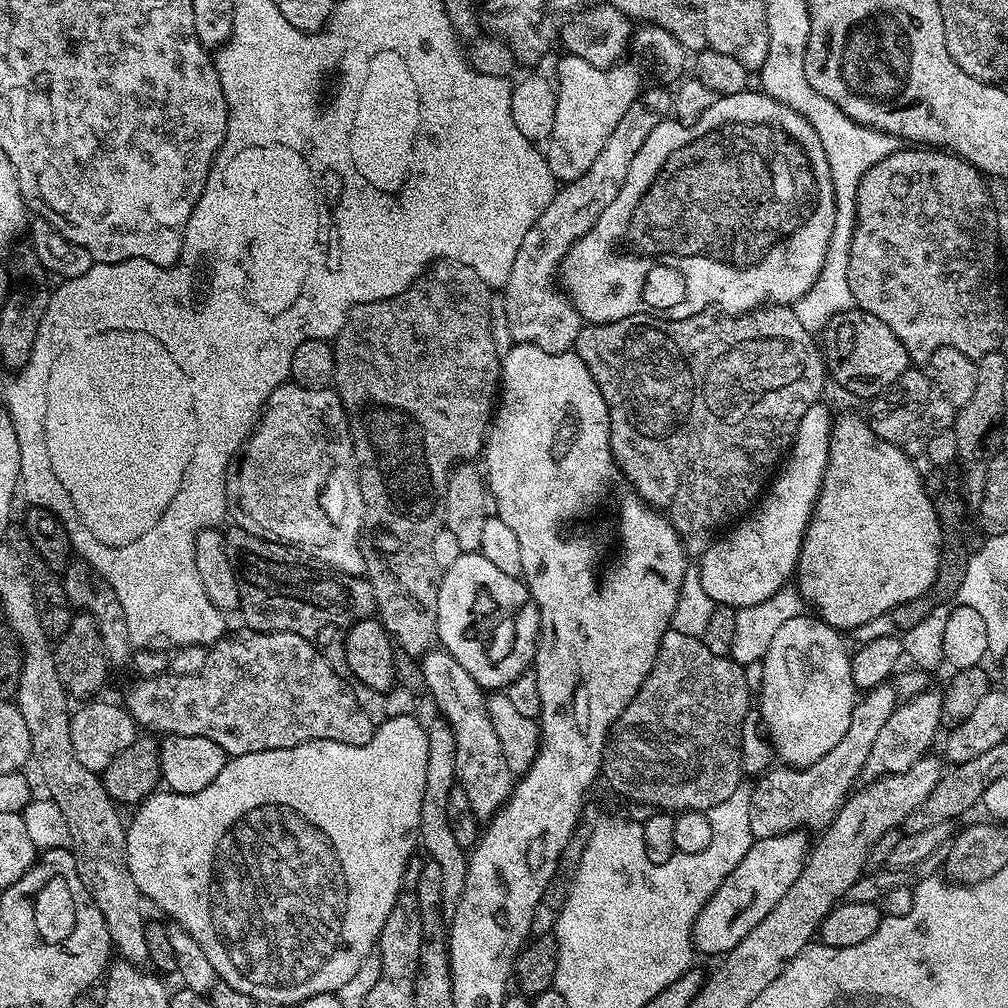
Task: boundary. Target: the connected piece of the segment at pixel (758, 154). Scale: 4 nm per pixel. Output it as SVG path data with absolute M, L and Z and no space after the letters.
M752 91L719 97L714 106L706 110L706 114L691 122L665 118L661 124L654 126L654 130L650 130L650 138L642 142L642 150L638 150L634 162L630 162L630 170L626 170L626 182L622 182L618 198L606 206L598 222L594 222L592 229L583 238L574 242L560 263L559 287L578 310L581 321L605 324L645 314L663 314L673 320L681 320L709 311L713 306L718 306L719 311L725 314L739 314L753 311L769 302L791 306L812 289L822 270L830 236L834 234L836 199L832 193L830 162L826 162L826 150L822 150L822 142L818 134L814 134L814 126L810 126L802 114L790 110L790 106L782 106L782 102L764 95L763 91Z

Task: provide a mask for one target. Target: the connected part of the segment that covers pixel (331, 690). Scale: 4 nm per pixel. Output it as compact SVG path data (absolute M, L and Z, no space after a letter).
M243 630L244 632L236 632L225 635L216 641L207 649L205 665L202 666L200 672L186 674L185 676L177 676L175 674L167 674L168 676L148 676L145 680L136 680L128 688L128 693L122 699L123 707L127 708L133 720L141 729L151 730L153 733L167 734L168 736L197 736L198 738L210 738L210 742L218 742L218 746L222 746L222 750L229 756L241 756L242 754L254 754L262 750L282 750L290 746L298 746L305 744L311 740L329 740L330 742L342 742L350 746L362 746L366 742L370 742L372 735L376 733L377 725L368 717L366 710L362 710L362 706L358 702L353 685L349 683L345 677L340 676L334 670L334 666L330 666L330 662L326 662L326 658L322 655L318 648L315 648L306 638L302 638L293 632L254 632L251 630Z

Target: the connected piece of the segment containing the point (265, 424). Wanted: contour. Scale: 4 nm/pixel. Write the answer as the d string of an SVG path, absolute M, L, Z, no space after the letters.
M295 382L278 386L264 405L254 431L235 455L238 462L228 475L228 501L239 524L252 528L252 532L268 532L273 540L309 552L348 576L365 575L361 548L362 490L356 473L350 421L335 390L304 388Z

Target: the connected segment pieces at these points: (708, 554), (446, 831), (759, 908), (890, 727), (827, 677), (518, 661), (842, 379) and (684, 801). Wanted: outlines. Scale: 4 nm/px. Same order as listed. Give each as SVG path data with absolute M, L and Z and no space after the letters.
M821 402L806 410L802 422L798 422L798 430L786 459L763 493L758 507L745 515L727 534L713 540L699 557L698 571L702 584L715 604L728 604L735 609L754 606L758 602L766 602L770 594L793 579L804 535L831 456L834 412L827 406L827 403Z
M437 718L428 729L428 758L426 760L426 790L422 794L422 818L420 819L419 843L425 848L431 860L438 862L442 870L442 898L445 909L455 909L462 898L468 873L466 849L458 846L454 830L450 830L450 790L457 787L456 778L456 739L451 724L443 718Z
M801 830L765 840L753 839L750 850L746 850L742 859L726 874L722 886L714 890L693 922L692 942L697 953L719 957L731 952L754 926L758 926L758 922L762 922L762 918L766 918L766 914L770 914L770 910L774 910L774 906L778 906L778 902L782 902L786 890L794 886L808 859L808 836L807 831Z
M925 690L897 703L890 718L874 738L873 749L870 750L869 757L860 771L860 777L863 781L871 782L880 777L890 774L902 773L910 770L914 762L918 762L921 756L929 755L932 743L936 740L936 731L942 728L940 711L944 697L939 691Z
M801 614L784 623L766 650L762 686L758 693L758 711L773 753L781 765L805 768L818 762L822 754L830 754L830 750L842 742L846 730L850 730L850 718L856 709L858 689L852 680L850 648L844 645L840 636L843 635L837 629L815 615Z
M461 552L454 566L443 569L438 590L438 636L443 651L449 652L485 690L504 690L523 672L533 667L536 643L540 641L540 607L518 576L498 570L490 558L478 552Z
M853 306L828 319L828 325L818 336L818 344L826 365L826 372L833 381L843 384L853 396L876 398L883 390L891 389L899 376L909 371L910 361L906 346L894 338L894 330L874 318L874 314L861 312Z
M665 632L650 674L626 710L612 723L604 744L603 779L608 779L614 791L645 800L656 810L707 813L742 787L740 779L746 776L742 766L742 728L751 700L753 703L754 694L746 686L743 664L737 664L731 655L714 654L701 637Z

